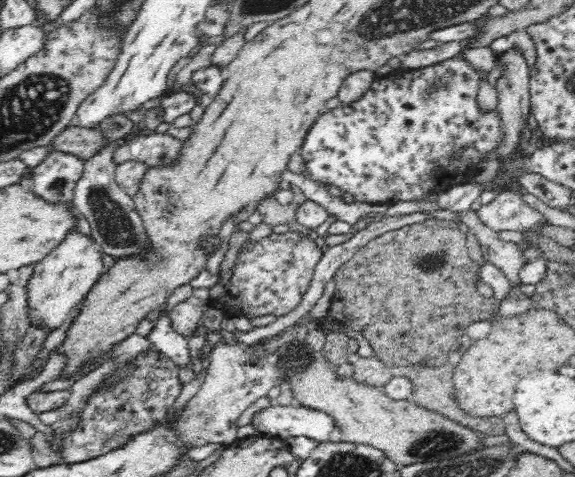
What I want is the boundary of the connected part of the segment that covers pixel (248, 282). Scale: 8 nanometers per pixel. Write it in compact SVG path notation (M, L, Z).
M288 231L284 234L273 232L257 241L248 240L238 252L232 276L229 278L228 284L225 284L223 297L218 300L218 304L221 304L226 314L244 315L249 319L255 315L274 314L277 317L286 315L299 306L303 294L309 290L314 270L322 256L321 247L315 241L311 240L308 235L301 235L301 233L294 231Z

